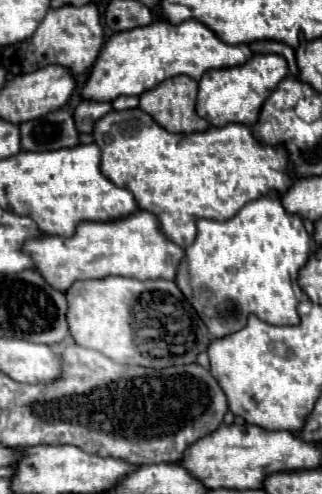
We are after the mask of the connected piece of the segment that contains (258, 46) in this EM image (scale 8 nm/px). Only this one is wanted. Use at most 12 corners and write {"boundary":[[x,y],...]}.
{"boundary":[[254,41],[254,53],[286,57],[290,73],[298,75],[296,51],[280,41]]}

